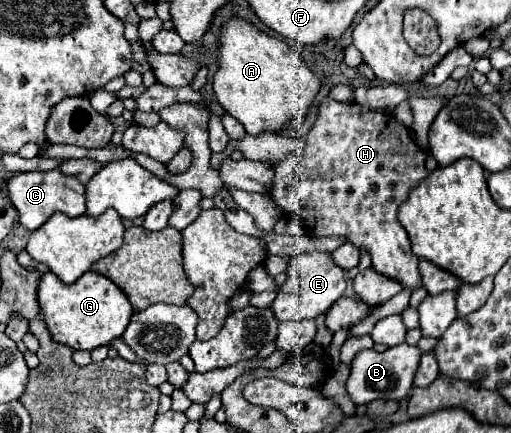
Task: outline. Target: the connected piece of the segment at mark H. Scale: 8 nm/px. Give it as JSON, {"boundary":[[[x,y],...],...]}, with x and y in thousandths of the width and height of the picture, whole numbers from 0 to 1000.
{"boundary":[[[644,231],[624,240],[620,277],[597,314],[597,342],[534,379],[538,411],[526,453],[554,499],[589,503],[605,540],[675,550],[722,582],[738,628],[781,647],[793,665],[820,665],[816,596],[804,587],[796,536],[777,513],[777,480],[796,443],[836,406],[836,360],[769,263]]]}

